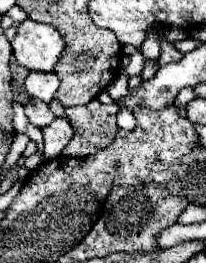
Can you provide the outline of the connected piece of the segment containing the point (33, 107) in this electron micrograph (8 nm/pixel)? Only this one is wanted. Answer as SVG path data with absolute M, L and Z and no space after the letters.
M28 98L26 102L22 102L22 106L24 106L24 112L26 112L28 120L38 128L44 128L54 120L54 114L50 112L48 104L38 102L38 98Z

